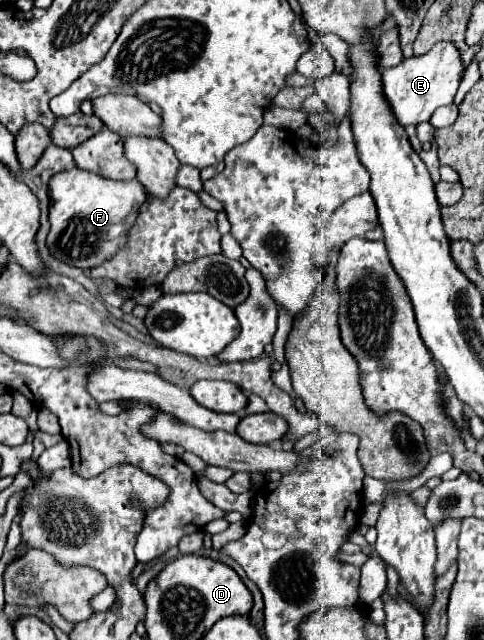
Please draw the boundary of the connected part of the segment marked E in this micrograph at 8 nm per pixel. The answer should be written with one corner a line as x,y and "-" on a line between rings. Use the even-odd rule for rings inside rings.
439,41
425,55
403,59
399,65
383,71
383,93
401,125
419,125
429,121
435,109
453,103
453,97
463,79
463,71
465,65
461,51
451,41

